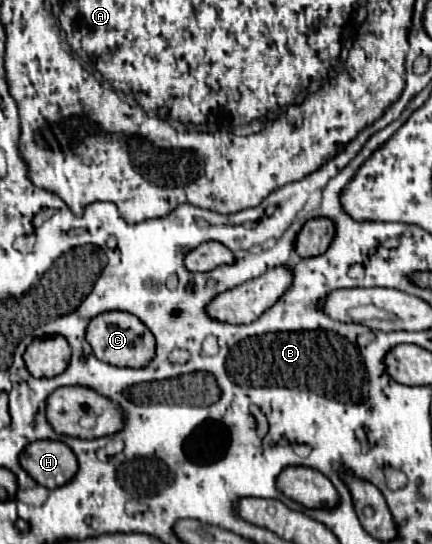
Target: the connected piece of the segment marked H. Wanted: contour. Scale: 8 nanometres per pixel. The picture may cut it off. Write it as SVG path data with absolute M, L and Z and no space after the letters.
M55 440L31 442L19 454L19 464L37 484L49 490L67 484L77 472L77 458L71 448Z

